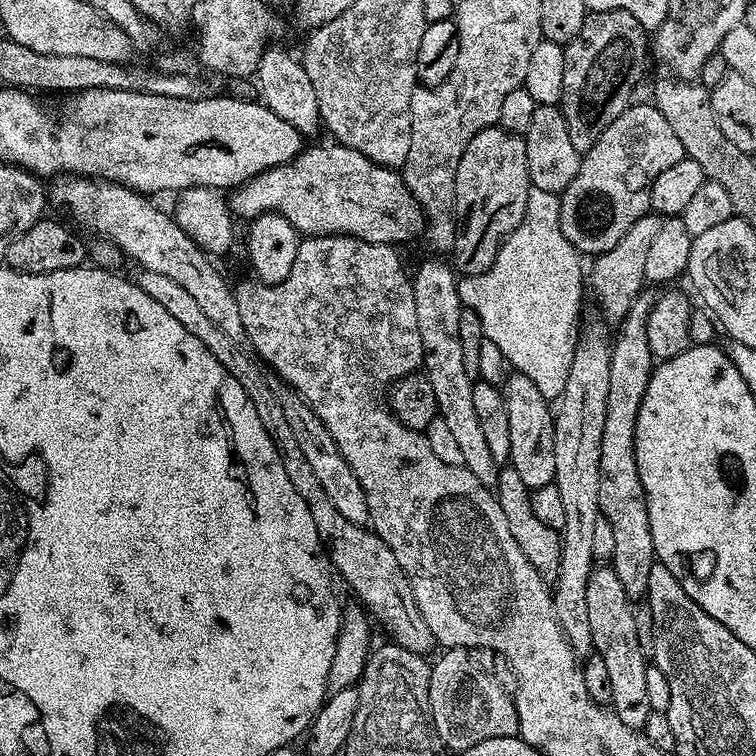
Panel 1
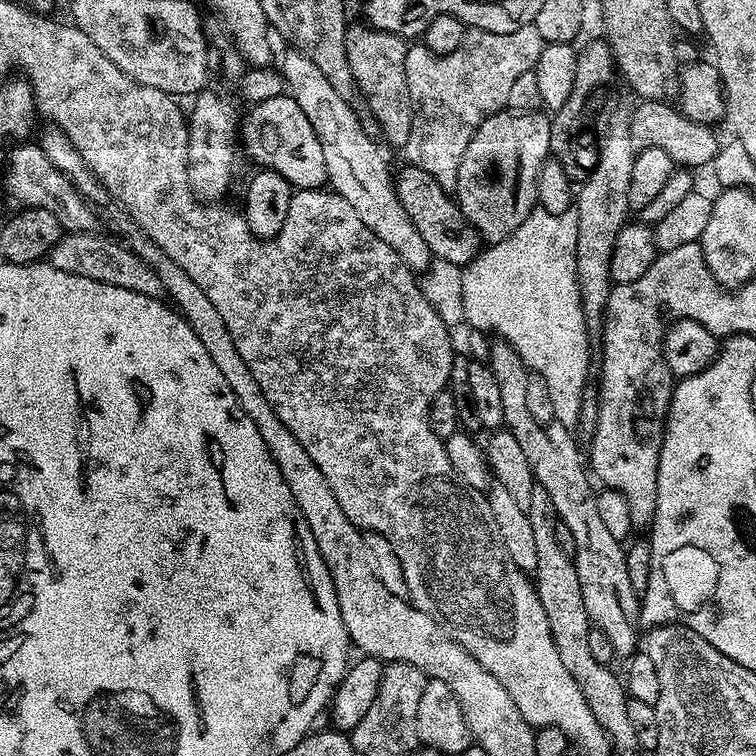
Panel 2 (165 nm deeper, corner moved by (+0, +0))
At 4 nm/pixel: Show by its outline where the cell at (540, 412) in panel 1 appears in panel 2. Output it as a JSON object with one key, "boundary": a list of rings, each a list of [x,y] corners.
{"boundary":[[[539,486],[530,494],[530,502],[526,506],[530,526],[534,530],[534,543],[538,554],[538,566],[534,573],[536,593],[542,602],[542,610],[546,610],[546,622],[550,622],[550,634],[554,638],[554,646],[558,646],[558,658],[562,658],[566,670],[578,682],[578,690],[582,690],[582,698],[586,698],[591,713],[594,714],[604,731],[617,744],[633,747],[636,744],[634,730],[630,724],[629,697],[625,685],[611,671],[607,664],[594,662],[590,654],[590,621],[586,614],[586,606],[582,603],[582,586],[578,586],[578,570],[573,557],[563,552],[558,546],[556,528],[561,523],[556,517],[554,502],[550,502],[550,494]]]}

